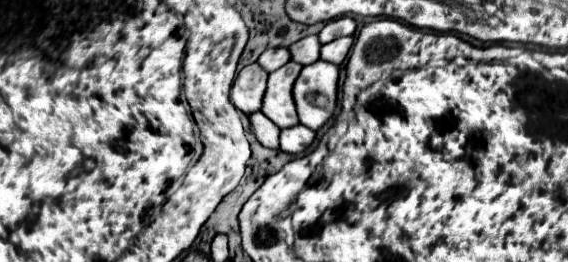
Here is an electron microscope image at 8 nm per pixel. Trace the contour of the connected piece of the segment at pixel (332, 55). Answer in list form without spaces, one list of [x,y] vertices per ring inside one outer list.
[[[339,37],[339,39],[321,47],[321,59],[335,63],[335,65],[341,65],[343,59],[347,57],[351,45],[353,45],[353,37]]]

